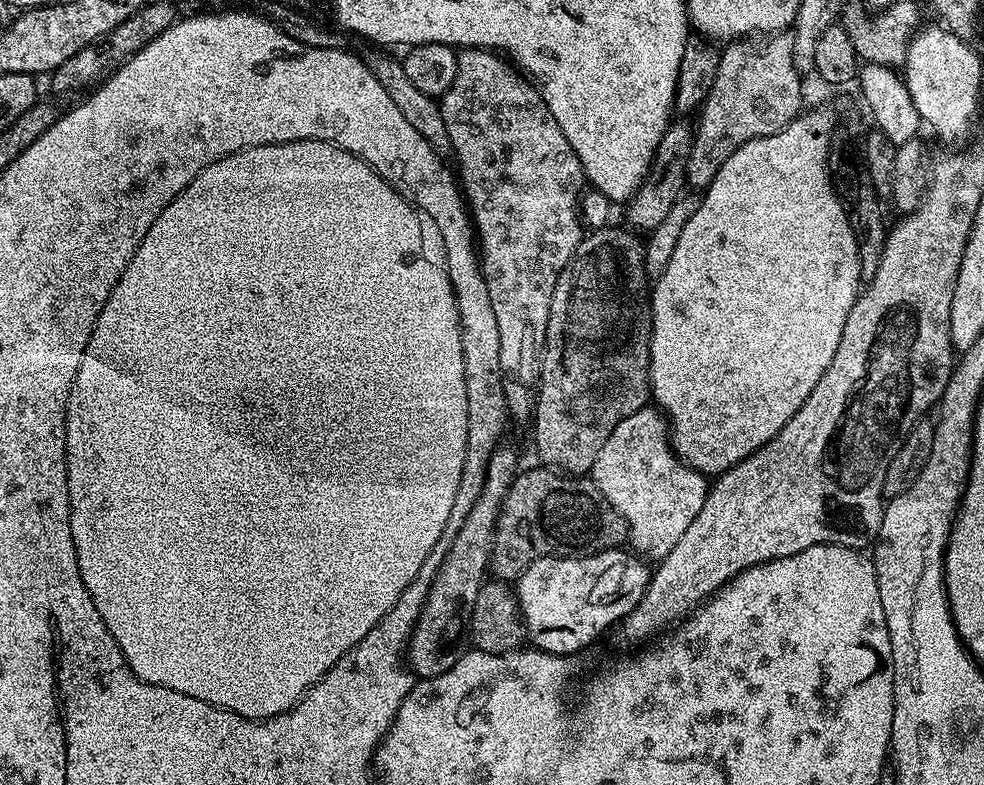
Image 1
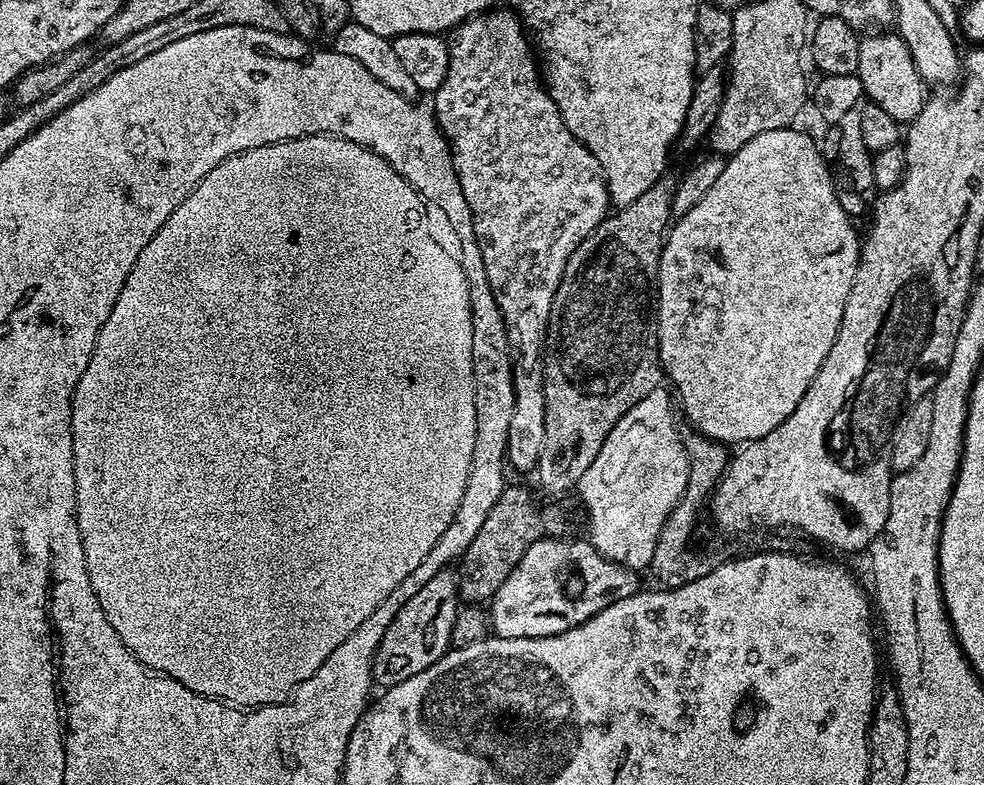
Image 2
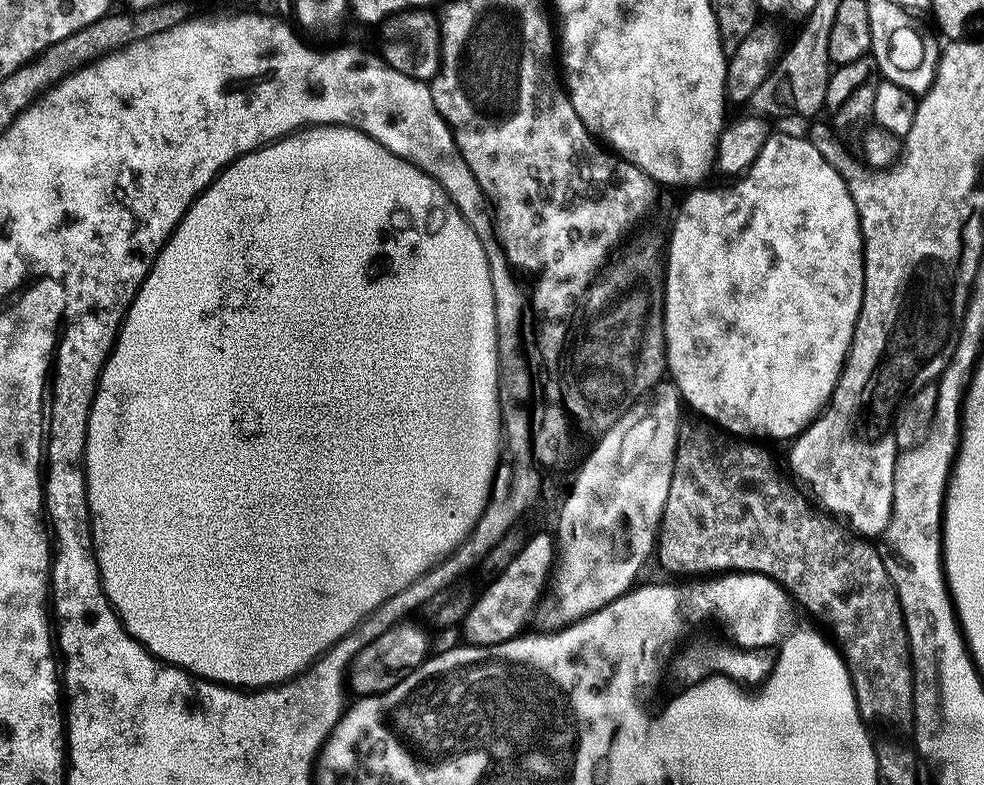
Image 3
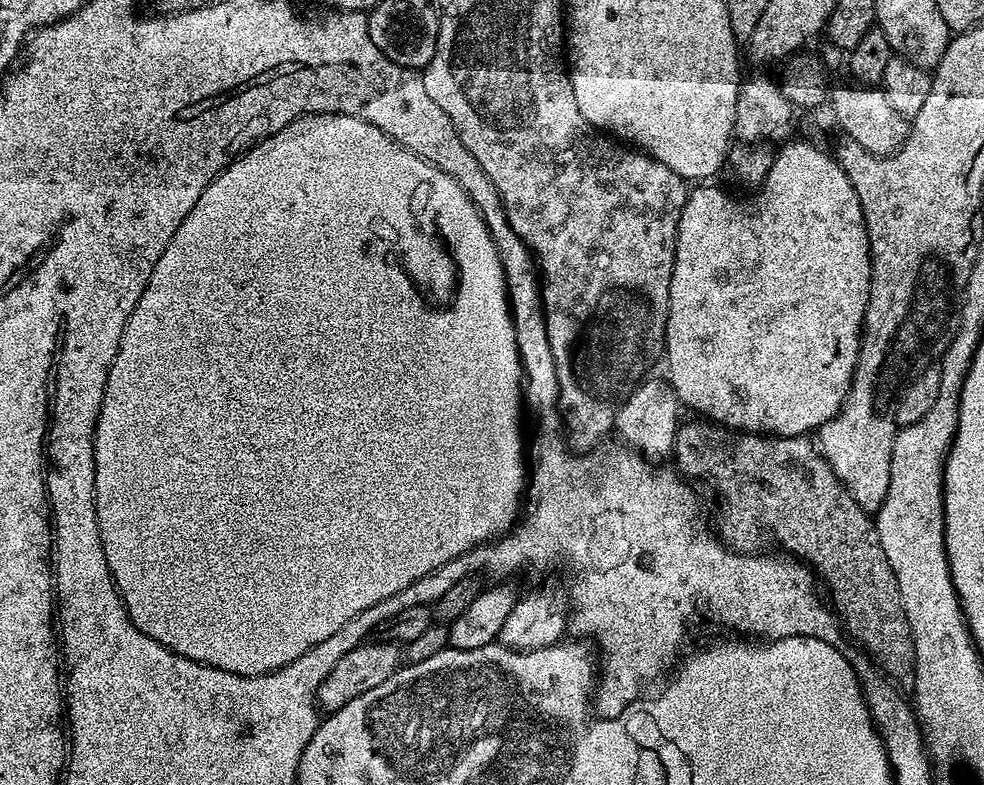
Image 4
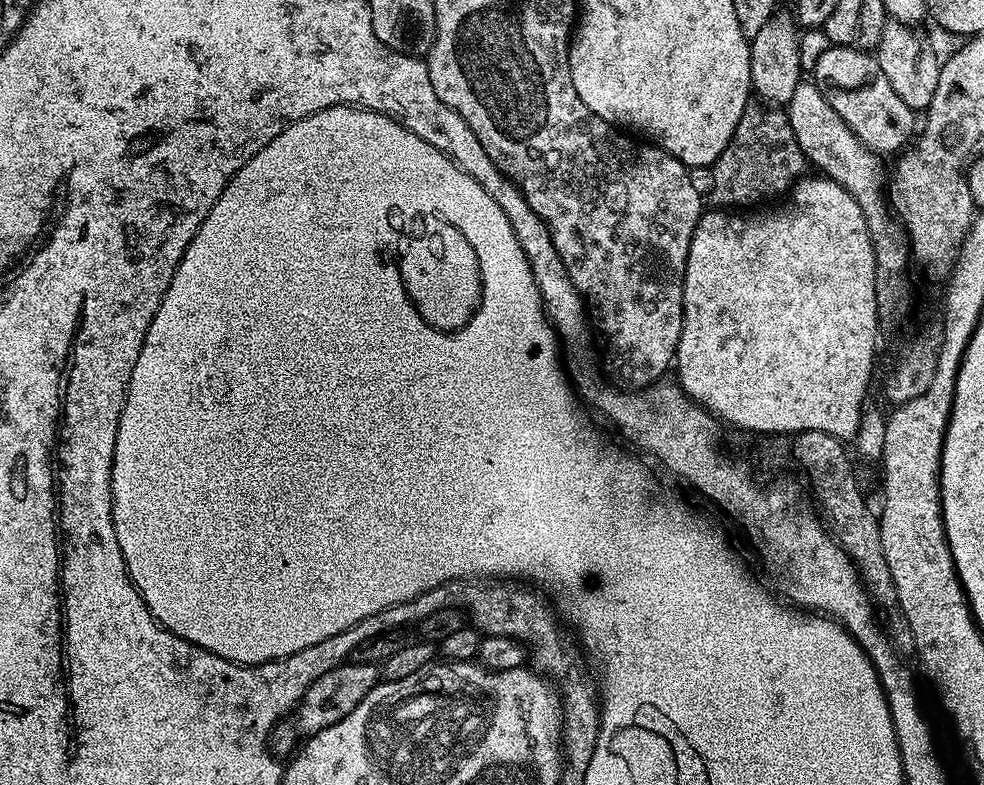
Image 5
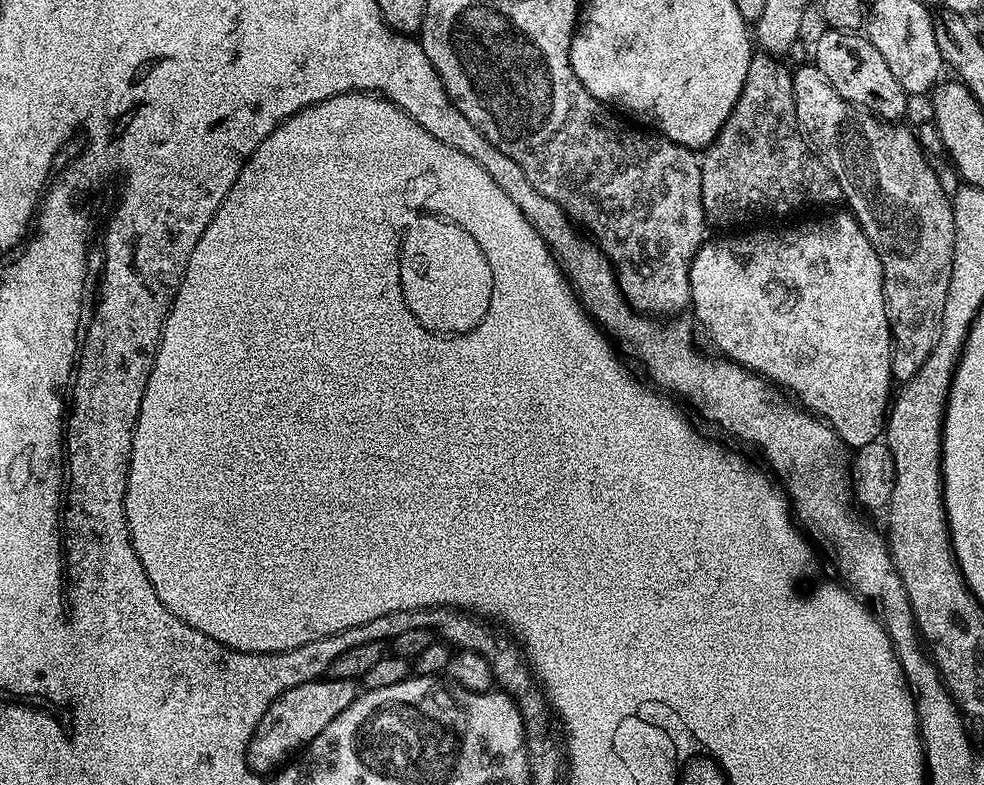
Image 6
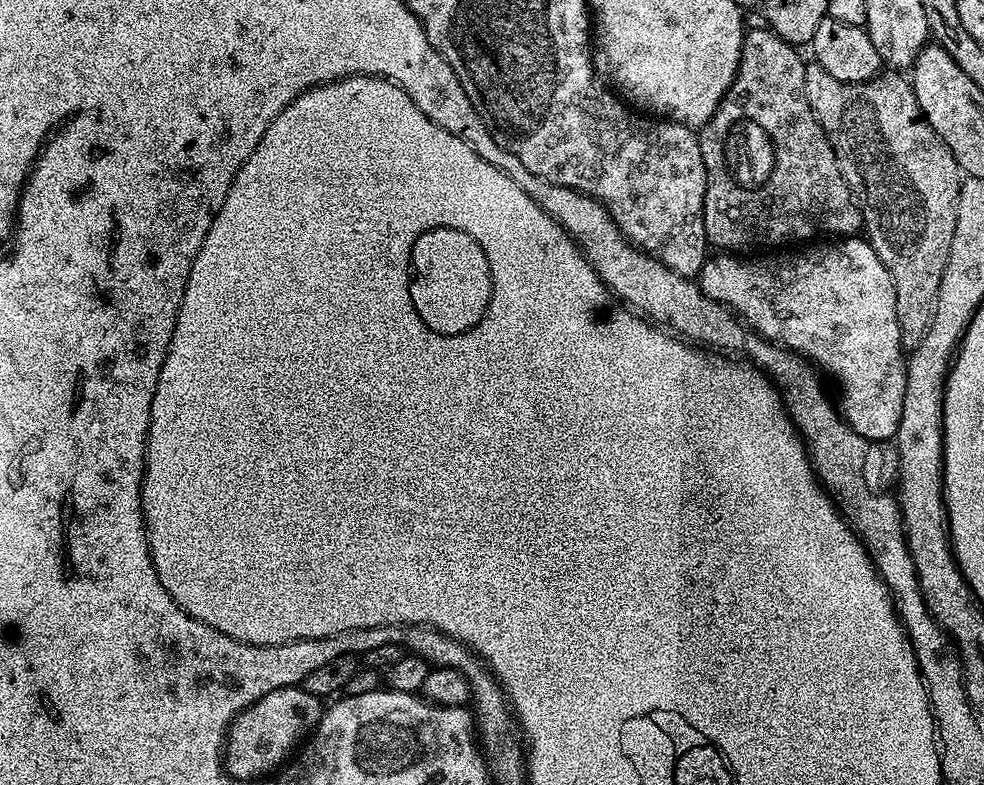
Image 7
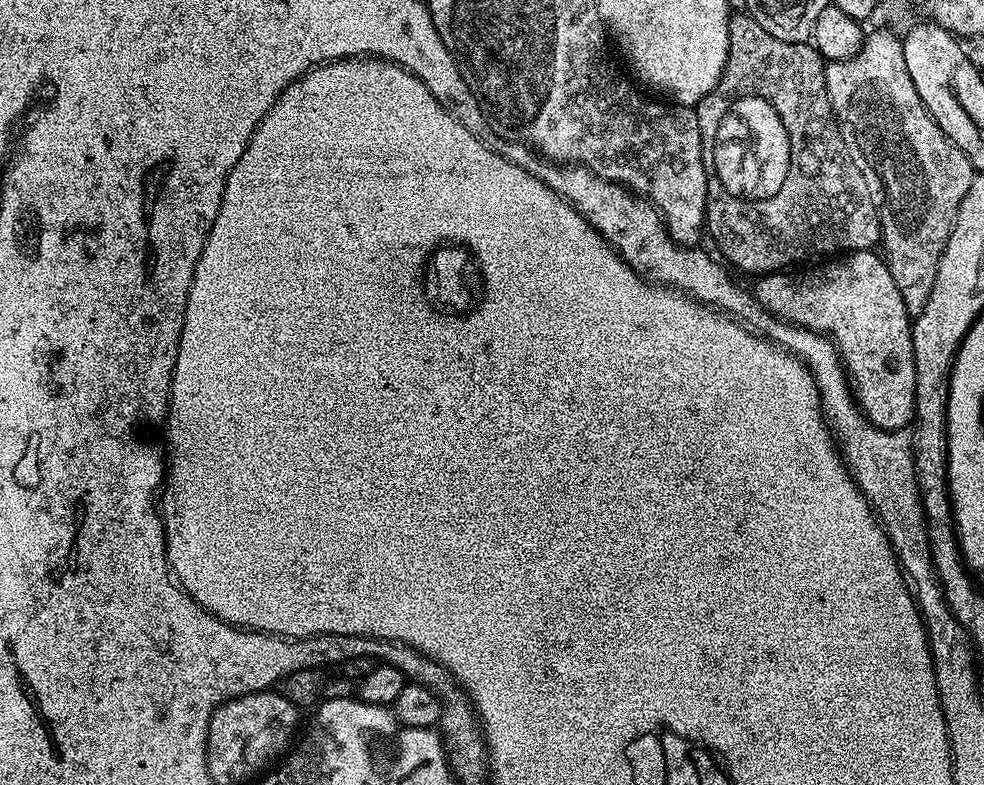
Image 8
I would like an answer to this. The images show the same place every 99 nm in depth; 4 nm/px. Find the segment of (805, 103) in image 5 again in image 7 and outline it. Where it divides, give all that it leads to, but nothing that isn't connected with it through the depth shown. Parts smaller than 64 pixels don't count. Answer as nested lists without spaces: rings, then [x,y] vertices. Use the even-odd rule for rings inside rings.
[[[812,62],[806,67],[806,98],[810,102],[812,113],[814,113],[817,122],[820,124],[820,129],[824,131],[828,136],[829,142],[832,143],[832,149],[836,152],[836,161],[840,167],[840,172],[844,175],[844,180],[848,183],[848,188],[853,196],[856,197],[856,204],[860,207],[862,215],[864,215],[862,228],[866,236],[951,236],[954,238],[962,173],[954,154],[946,146],[946,142],[942,142],[940,135],[928,125],[928,120],[918,106],[918,98],[914,94],[911,83],[905,77],[903,80],[900,76],[903,75],[899,71],[888,70],[883,74],[877,74],[864,83],[839,81],[838,78],[834,78],[832,74],[827,73],[820,64]]]

